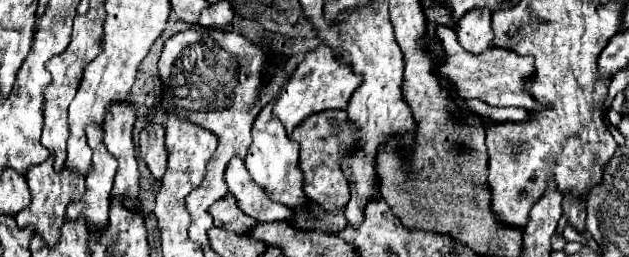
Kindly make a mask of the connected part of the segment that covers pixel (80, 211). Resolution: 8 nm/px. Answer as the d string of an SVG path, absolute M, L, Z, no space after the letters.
M88 127L88 143L94 151L92 157L92 171L86 177L86 195L80 203L70 203L66 217L76 223L78 219L84 219L88 223L88 229L94 235L100 235L108 227L108 211L110 211L110 191L114 185L116 175L116 159L108 153L106 145L102 143L102 129Z

